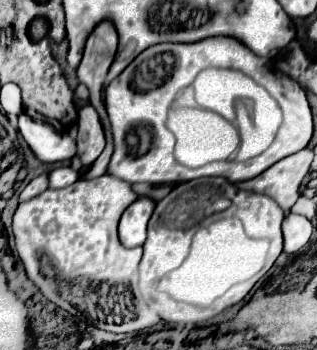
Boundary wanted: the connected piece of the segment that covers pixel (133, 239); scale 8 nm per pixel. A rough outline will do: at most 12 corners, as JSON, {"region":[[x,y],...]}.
{"region":[[141,196],[119,222],[125,248],[143,246],[155,202]]}

